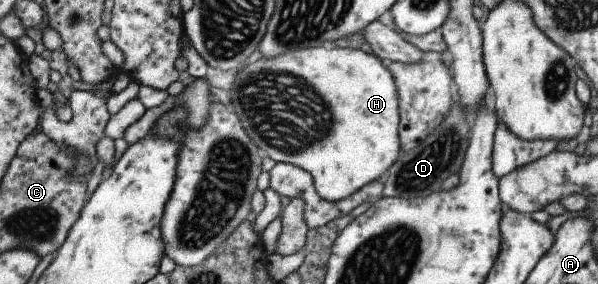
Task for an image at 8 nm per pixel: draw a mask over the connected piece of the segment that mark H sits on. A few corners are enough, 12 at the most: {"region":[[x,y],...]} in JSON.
{"region":[[371,53],[260,57],[228,108],[329,202],[400,155],[398,95]]}

